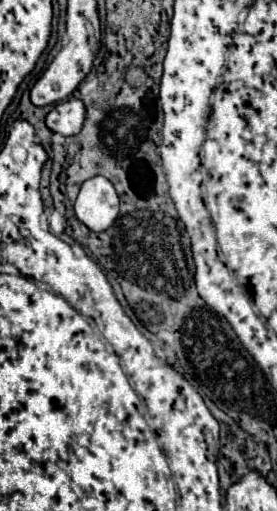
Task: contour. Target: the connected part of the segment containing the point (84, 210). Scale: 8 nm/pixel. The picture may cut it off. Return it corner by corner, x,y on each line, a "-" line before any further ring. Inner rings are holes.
102,175
84,181
78,199
74,203
76,217
90,231
106,231
118,217
118,207
120,207
118,193
114,185

